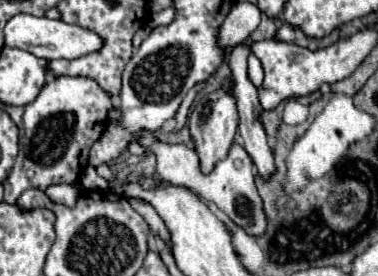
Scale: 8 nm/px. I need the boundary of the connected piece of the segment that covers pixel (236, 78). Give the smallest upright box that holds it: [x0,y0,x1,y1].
[229,44,275,178]

